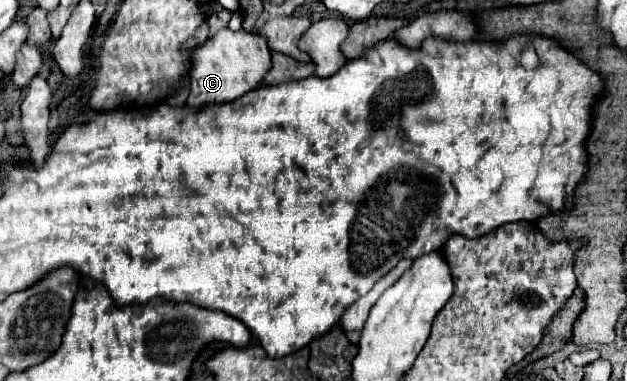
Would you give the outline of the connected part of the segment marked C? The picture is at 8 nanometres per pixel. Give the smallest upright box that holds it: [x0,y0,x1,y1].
[187,30,271,108]

